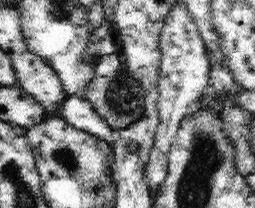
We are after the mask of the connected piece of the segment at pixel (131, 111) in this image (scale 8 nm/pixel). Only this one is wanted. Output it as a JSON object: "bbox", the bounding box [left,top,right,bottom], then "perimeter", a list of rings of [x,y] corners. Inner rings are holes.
{"bbox":[81,69,146,130],"perimeter":[[[120,69],[114,75],[95,77],[88,81],[81,94],[94,106],[98,115],[114,130],[123,130],[141,120],[146,113],[144,98],[146,92],[141,83],[128,69]]]}

